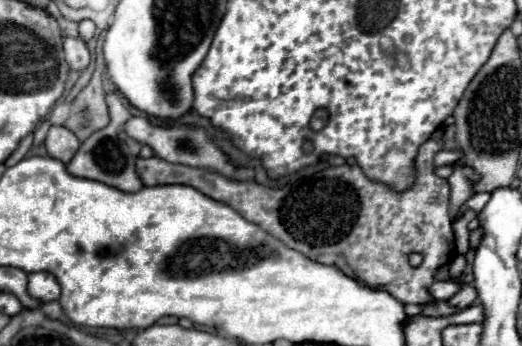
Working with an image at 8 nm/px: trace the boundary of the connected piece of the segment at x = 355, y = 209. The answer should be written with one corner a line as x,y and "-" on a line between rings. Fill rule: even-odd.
428,140
418,148
418,160
414,164
416,180
414,186
404,192
394,192
384,182
374,182
364,176
360,166
338,166
326,168
310,178
310,184
288,184
286,188
266,188
256,184
254,180
230,180
218,172
210,172
206,168
190,168
184,164
172,164
162,158
136,158
136,172
142,178
144,186
158,186
158,184
186,184
198,188
202,194
218,200
222,204
230,204
236,212
240,212
246,220
258,224
262,230
270,232
274,238
282,240
288,248
302,252
310,260
318,260
320,264
334,264
346,272
346,276
366,284
374,290
384,290
396,300
404,304
436,304
436,298
430,296
428,288
432,284
434,272
450,262
454,256
454,232
452,220
448,216
448,182
434,174
434,154
442,150
440,140
-
412,252
420,252
424,262
418,268
412,268
408,256

